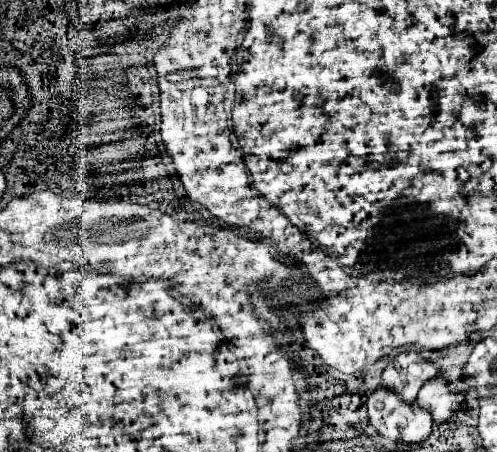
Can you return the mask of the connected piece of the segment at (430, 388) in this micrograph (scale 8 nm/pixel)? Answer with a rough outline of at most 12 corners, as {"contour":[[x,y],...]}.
{"contour":[[447,377],[427,381],[417,405],[433,409],[437,423],[449,421],[465,401],[447,387]]}

